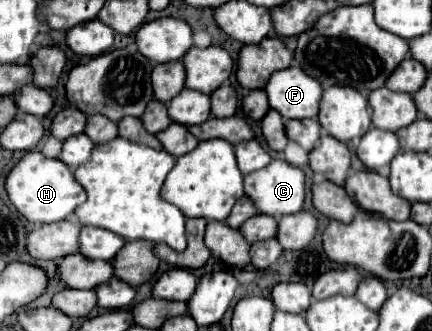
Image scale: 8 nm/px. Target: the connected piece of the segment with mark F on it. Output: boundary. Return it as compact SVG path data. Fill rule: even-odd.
M294 65L284 71L276 71L266 87L270 107L276 109L284 119L306 119L318 117L322 101L322 85L304 75L304 71Z

